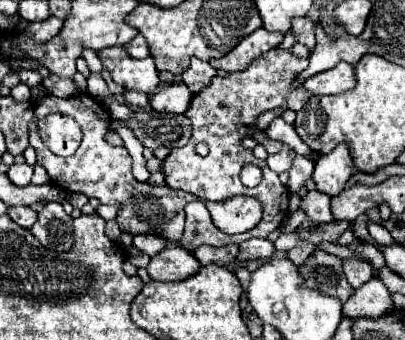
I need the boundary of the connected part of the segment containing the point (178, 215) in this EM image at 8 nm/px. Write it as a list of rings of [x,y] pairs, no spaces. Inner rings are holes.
[[[76,93],[68,99],[48,95],[42,101],[38,101],[34,105],[34,121],[28,127],[30,129],[30,145],[36,149],[38,165],[42,165],[48,171],[52,183],[56,187],[60,187],[62,191],[84,193],[88,197],[96,197],[104,205],[120,205],[116,221],[122,231],[132,233],[132,235],[154,233],[154,235],[166,237],[168,241],[178,243],[182,237],[182,231],[184,231],[184,207],[188,201],[194,201],[196,197],[190,193],[184,193],[184,191],[174,191],[166,185],[152,187],[150,183],[136,181],[130,171],[132,159],[130,159],[126,147],[112,147],[106,143],[110,115],[100,105],[102,103],[88,93]],[[50,113],[72,115],[78,121],[78,125],[82,127],[84,139],[72,157],[58,157],[48,147],[42,147],[42,139],[38,135],[38,121]]]

